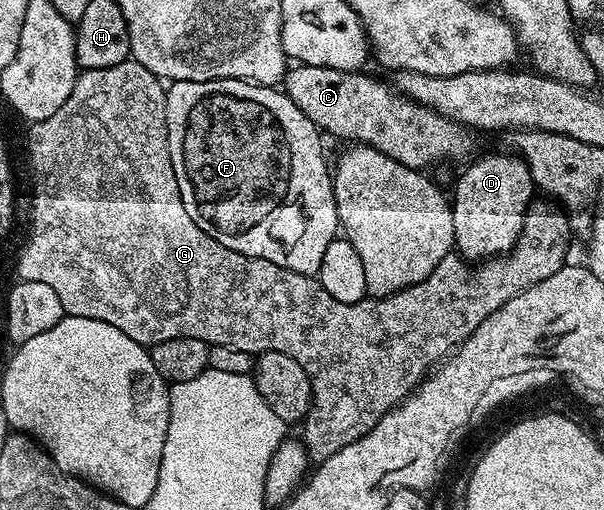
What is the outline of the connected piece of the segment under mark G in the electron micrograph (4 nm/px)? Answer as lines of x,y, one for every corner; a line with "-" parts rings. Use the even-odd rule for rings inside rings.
131,58
123,60
121,64
105,68
85,68
77,75
74,90
70,90
70,98
66,98
66,102
62,102
62,106
58,106
58,110
54,110
54,114
50,114
50,118
37,120
29,127
32,128
28,132
28,164
32,167
32,225
28,228
28,241
25,242
24,249
20,252
20,261
16,264
17,277
30,282
46,282
48,286
53,287
67,315
101,320
122,330
122,334
134,338
134,342
145,346
151,346
170,338
189,336
198,338
210,346
214,344
234,346
238,350
246,350
253,354
261,352
290,354
290,358
294,358
294,362
298,362
298,366
302,366
302,370
306,370
312,387
312,406
302,424
304,427
302,440
313,461
324,460
342,446
357,440
359,436
365,436
376,425
377,420
382,419
391,408
395,408
405,396
409,395
408,379
418,375
423,368
431,369
449,349
459,345
462,338
468,335
469,325
464,325
468,316
472,322
483,320
488,313
497,312
502,305
510,302
510,298
522,294
530,286
550,278
550,274
565,267
564,255
568,252
568,220
562,213
555,212
554,209
547,208
546,205
539,204
539,202
533,202
528,205
528,211
524,213
524,228
520,231
515,246
507,249
506,254
496,254
477,263
480,265
477,266
476,272
467,264
469,261
463,255
449,254
446,258
442,258
442,262
438,262
438,266
434,266
432,273
420,284
376,299
365,298
358,302
338,302
338,298
326,294
326,290
316,276
298,274
294,270
274,266
274,262
238,254
238,250
230,250
226,246
222,246
222,242
215,240
209,232
202,230
202,226
198,226
198,222
194,222
194,218
190,218
186,206
182,206
178,178
174,178
174,162
170,162
168,127
164,121
166,118
165,95
166,88
161,77
146,70
146,66
142,66

